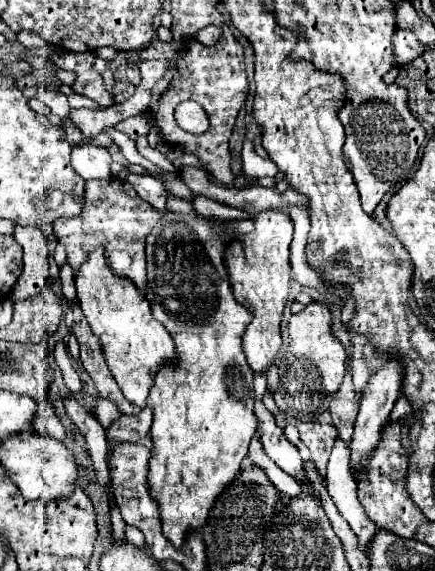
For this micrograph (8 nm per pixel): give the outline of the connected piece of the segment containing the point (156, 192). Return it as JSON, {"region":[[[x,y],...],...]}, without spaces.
{"region":[[[122,169],[118,173],[118,177],[122,181],[128,181],[136,193],[140,193],[140,197],[144,197],[150,205],[154,205],[156,209],[160,209],[160,213],[164,215],[166,213],[166,189],[154,179],[154,177],[148,177],[148,175],[136,175],[132,173],[130,169]]]}

